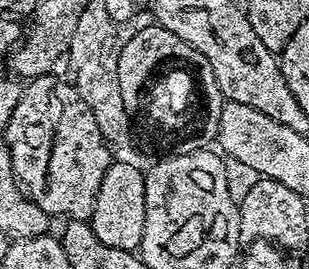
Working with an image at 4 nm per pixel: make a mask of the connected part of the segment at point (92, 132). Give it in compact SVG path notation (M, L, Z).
M93 112L86 117L84 115L78 117L78 121L74 121L74 115L54 115L54 125L50 129L50 137L58 137L60 131L64 131L62 139L66 137L62 141L62 143L66 143L66 149L62 149L66 153L56 153L54 159L46 159L46 162L52 167L52 172L50 172L52 174L52 193L44 193L40 207L50 217L65 215L63 218L68 221L88 221L91 220L96 209L96 198L102 185L102 177L106 177L106 173L114 161L88 161L88 155L84 157L84 153L78 153L78 149L72 145L82 147L82 151L84 149L92 151L90 143L96 145L96 141L98 141L96 133L98 133L98 137L106 137L106 135Z

